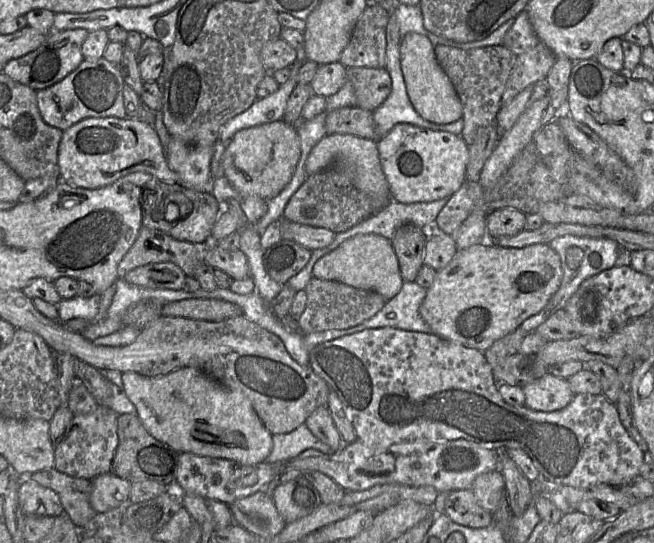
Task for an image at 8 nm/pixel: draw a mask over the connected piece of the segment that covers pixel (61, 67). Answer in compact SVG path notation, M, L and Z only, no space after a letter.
M83 28L66 31L53 30L47 35L45 42L36 50L9 61L2 73L35 91L48 88L61 81L84 61L81 48L89 33L88 30Z

